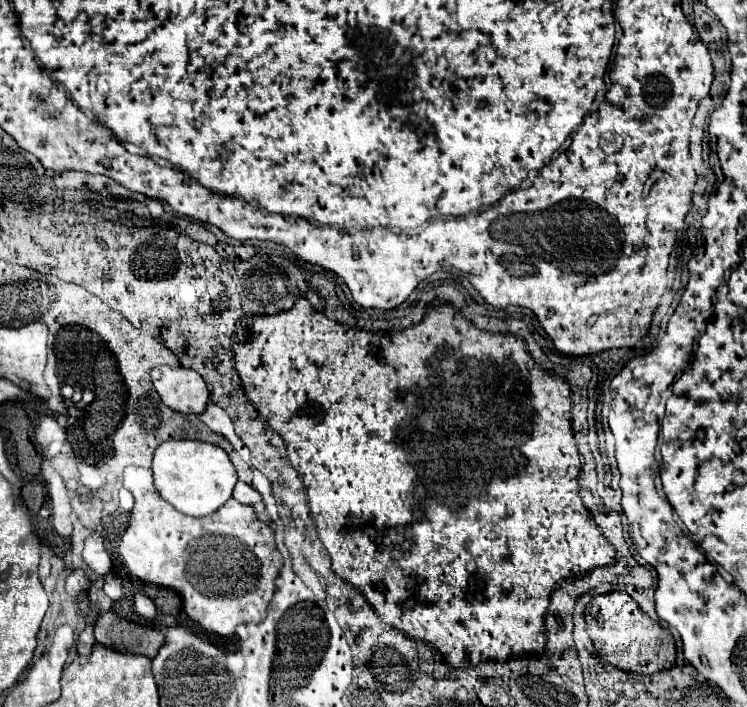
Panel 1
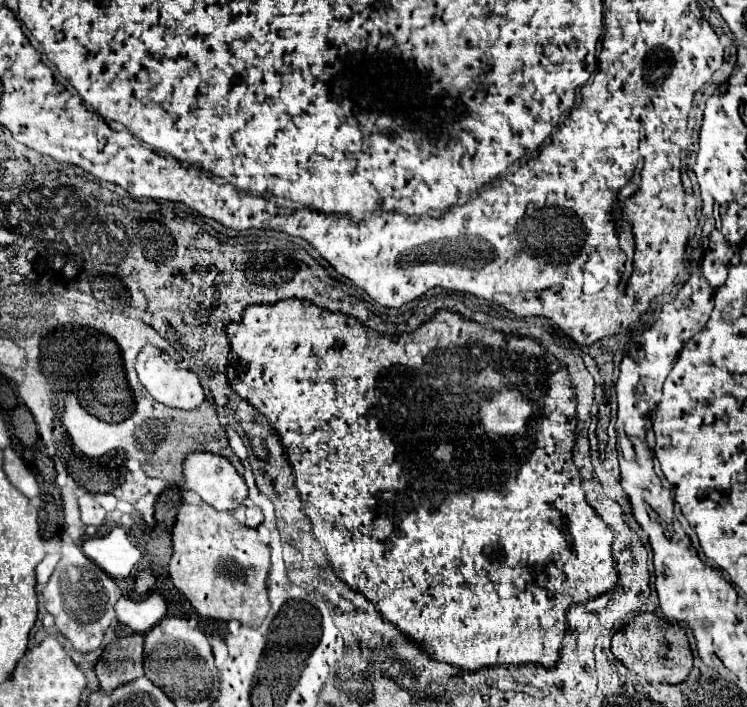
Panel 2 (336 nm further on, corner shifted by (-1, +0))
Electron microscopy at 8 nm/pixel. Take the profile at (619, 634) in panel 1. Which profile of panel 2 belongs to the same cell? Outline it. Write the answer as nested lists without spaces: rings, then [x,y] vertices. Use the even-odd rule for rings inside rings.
[[[638,614],[632,622],[624,624],[612,638],[612,654],[632,672],[658,684],[684,682],[692,670],[692,650],[686,632],[670,620],[656,614]]]

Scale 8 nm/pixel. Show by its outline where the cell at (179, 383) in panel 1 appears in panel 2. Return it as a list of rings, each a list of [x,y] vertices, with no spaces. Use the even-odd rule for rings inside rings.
[[[146,346],[140,354],[138,354],[138,360],[136,360],[136,372],[138,372],[138,378],[142,382],[142,386],[152,394],[152,398],[164,406],[170,406],[170,408],[182,408],[182,410],[192,410],[192,408],[198,408],[202,402],[204,402],[204,390],[202,390],[202,384],[198,380],[198,376],[190,370],[184,370],[178,366],[178,362],[168,356],[166,352],[162,352],[160,348],[156,346]]]

